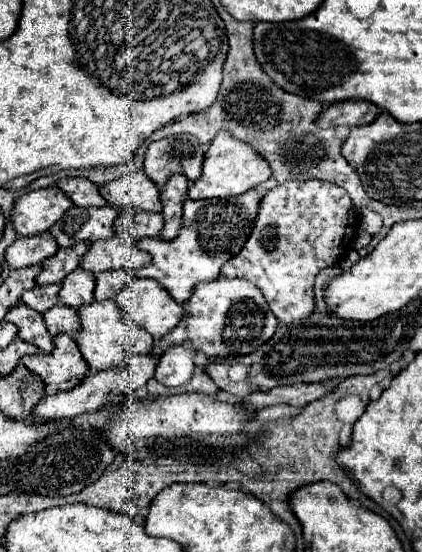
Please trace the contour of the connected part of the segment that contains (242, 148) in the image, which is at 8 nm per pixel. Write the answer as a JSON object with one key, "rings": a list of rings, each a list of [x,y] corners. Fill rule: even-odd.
{"rings":[[[221,129],[215,139],[209,143],[209,149],[205,153],[203,161],[203,173],[201,177],[191,183],[189,197],[191,199],[211,199],[211,197],[235,197],[241,193],[247,193],[249,189],[257,187],[259,183],[267,181],[271,177],[271,167],[267,161],[251,149],[251,145],[237,141],[229,131]]]}

